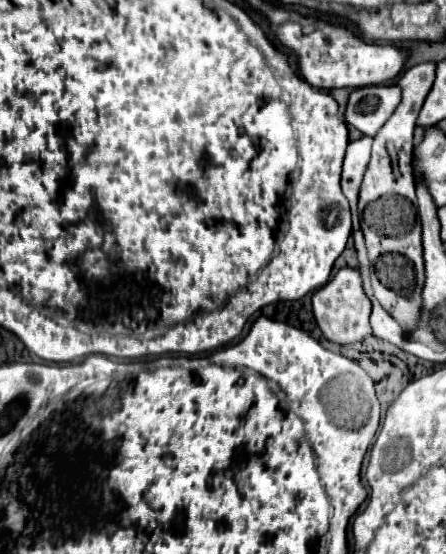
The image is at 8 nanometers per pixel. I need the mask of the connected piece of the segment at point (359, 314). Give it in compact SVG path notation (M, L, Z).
M343 267L337 271L337 275L321 289L317 289L313 293L313 315L315 321L319 325L319 329L323 331L323 337L339 343L339 345L351 345L357 341L363 341L365 337L371 337L371 301L365 295L363 289L363 279L361 279L361 271L359 269L351 269L351 267Z

